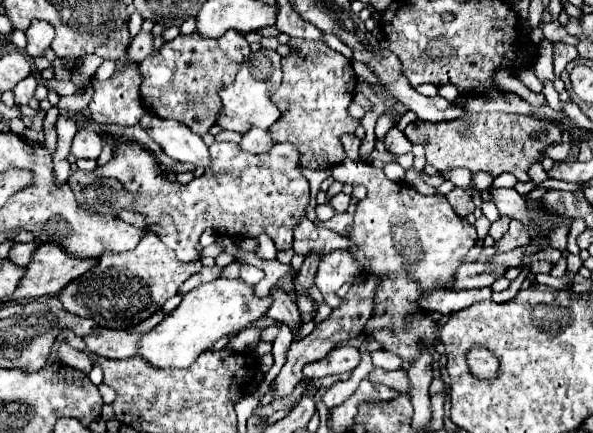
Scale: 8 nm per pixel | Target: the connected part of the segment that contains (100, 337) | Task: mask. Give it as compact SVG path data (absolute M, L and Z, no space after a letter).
M159 310L149 320L145 320L143 324L139 324L135 328L127 328L127 330L97 328L89 336L85 336L87 350L97 356L105 356L105 358L113 358L113 360L131 358L137 354L137 342L143 338L147 328L153 330L163 318L165 318L165 314Z

